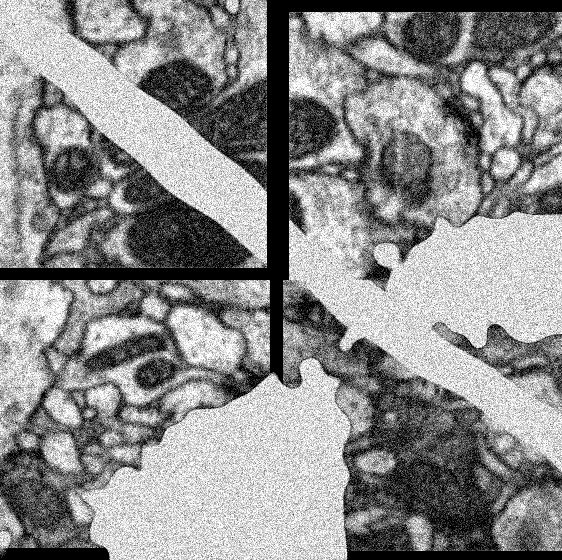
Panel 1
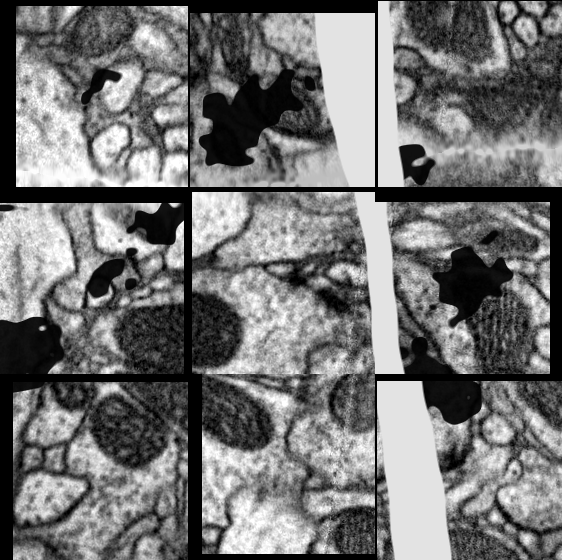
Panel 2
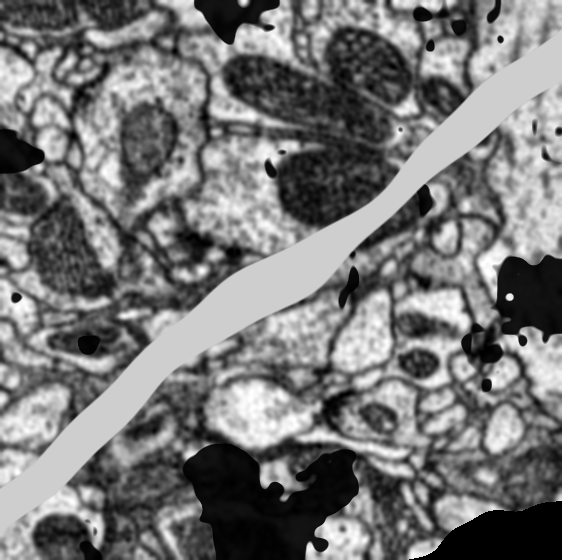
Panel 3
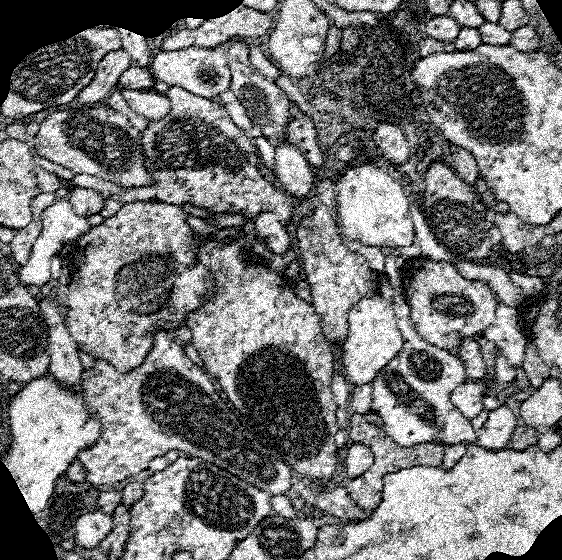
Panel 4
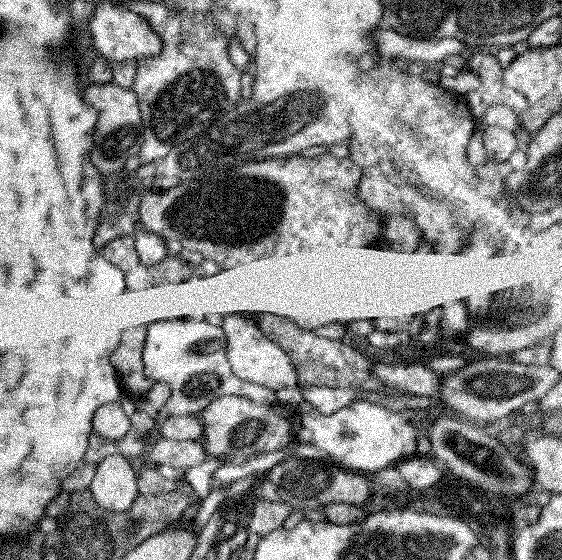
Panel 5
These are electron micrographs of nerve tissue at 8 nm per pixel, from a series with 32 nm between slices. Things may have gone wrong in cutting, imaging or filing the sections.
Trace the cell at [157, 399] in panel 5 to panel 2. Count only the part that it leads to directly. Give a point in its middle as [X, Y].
[148, 163]

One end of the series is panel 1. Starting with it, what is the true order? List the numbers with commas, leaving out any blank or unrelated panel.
1, 4, 2, 3, 5

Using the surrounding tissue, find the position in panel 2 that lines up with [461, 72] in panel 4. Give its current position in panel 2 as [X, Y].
[482, 29]

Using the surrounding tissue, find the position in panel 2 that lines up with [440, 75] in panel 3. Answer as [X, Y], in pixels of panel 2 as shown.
[62, 410]

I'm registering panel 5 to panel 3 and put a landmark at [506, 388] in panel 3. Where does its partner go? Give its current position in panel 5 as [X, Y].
[109, 438]

